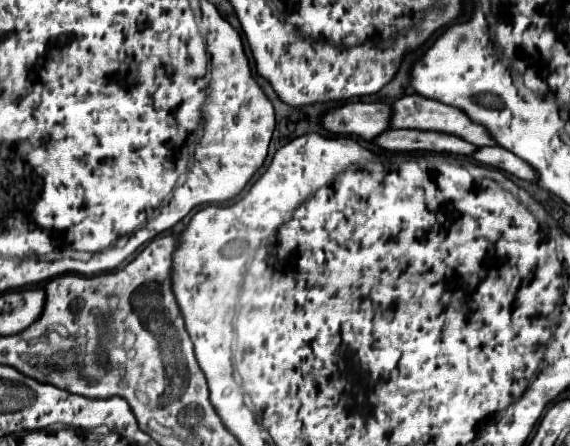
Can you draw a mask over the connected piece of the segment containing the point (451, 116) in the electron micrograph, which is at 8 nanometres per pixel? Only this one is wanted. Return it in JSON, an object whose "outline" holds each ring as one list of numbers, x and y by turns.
{"outline":[[411,94,411,96,403,96,397,102,393,102,393,118,391,118,391,128,417,128,417,130,437,130,437,132,447,132,447,134,455,134,459,138,465,138,467,142,473,142,475,146,483,148,483,146,497,146,497,142,493,140,493,136,489,134,489,130,481,124,475,124,473,120,469,120,469,116,449,104,419,96,419,94]]}

